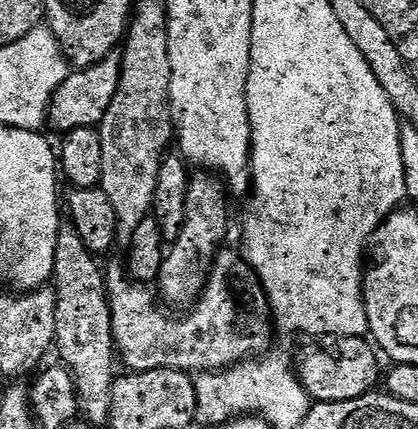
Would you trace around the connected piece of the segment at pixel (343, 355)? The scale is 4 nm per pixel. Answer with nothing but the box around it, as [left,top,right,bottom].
[297,336,381,402]

